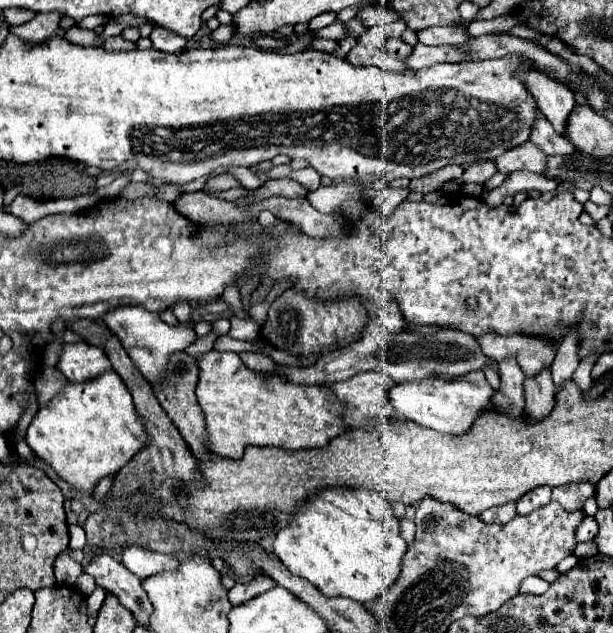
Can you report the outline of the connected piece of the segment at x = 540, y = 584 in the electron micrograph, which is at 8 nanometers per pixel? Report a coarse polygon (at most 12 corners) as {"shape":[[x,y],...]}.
{"shape":[[530,576],[522,580],[518,594],[544,594],[548,582]]}

